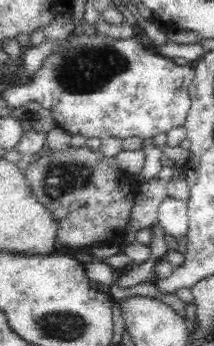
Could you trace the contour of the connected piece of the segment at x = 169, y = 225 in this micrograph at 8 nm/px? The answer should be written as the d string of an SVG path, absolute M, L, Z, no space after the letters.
M167 196L158 207L157 221L160 228L174 238L184 236L189 226L187 202Z

